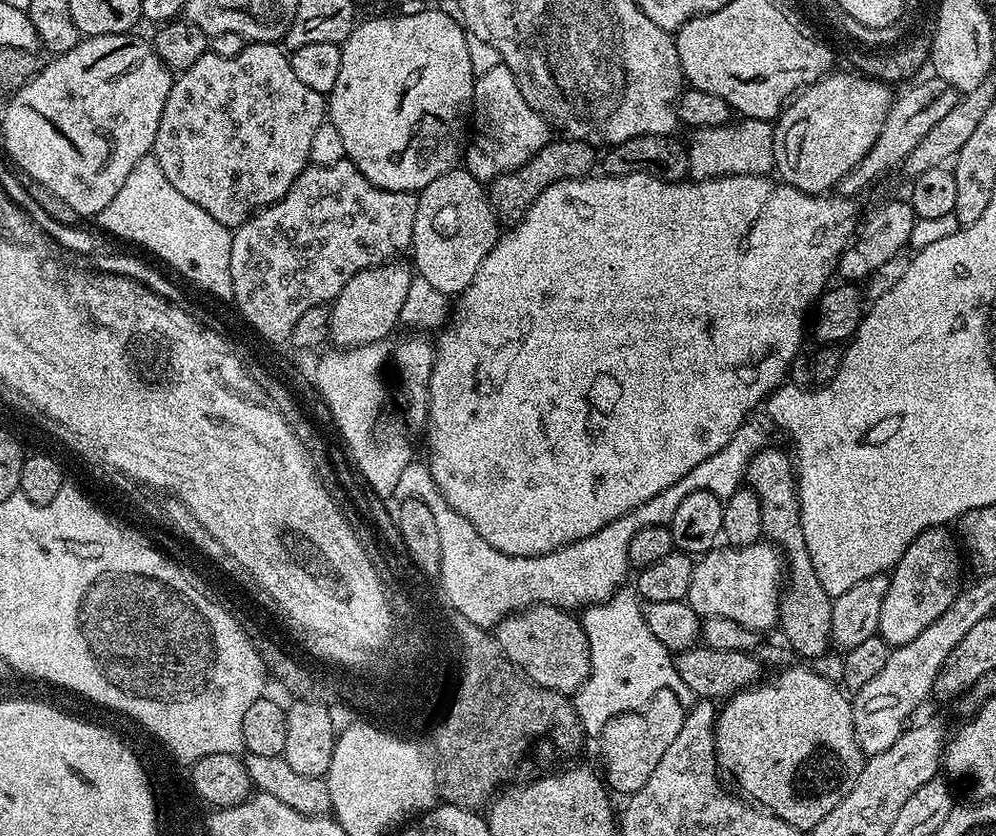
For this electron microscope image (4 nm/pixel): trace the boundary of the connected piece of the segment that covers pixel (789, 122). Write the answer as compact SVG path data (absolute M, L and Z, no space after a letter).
M855 71L825 74L809 84L807 88L796 93L783 112L775 121L774 134L775 171L780 172L779 179L786 184L793 184L798 190L813 194L824 194L835 189L840 179L862 162L862 158L874 146L878 134L882 134L882 122L886 122L886 114L894 99L894 92L889 85L880 80L869 80Z

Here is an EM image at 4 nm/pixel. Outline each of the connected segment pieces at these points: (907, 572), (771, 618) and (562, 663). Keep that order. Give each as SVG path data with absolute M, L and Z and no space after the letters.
M942 526L926 529L918 538L914 538L906 553L891 569L877 628L877 633L887 641L889 647L913 641L950 608L950 603L961 591L962 554L953 533L951 536L948 531Z
M761 542L741 548L717 546L693 563L686 603L701 618L731 618L733 622L742 622L742 626L764 634L767 628L777 627L785 580L786 561L775 544Z
M549 604L532 605L505 616L496 626L494 635L503 646L524 646L524 650L530 650L530 658L524 658L526 662L520 664L528 664L528 660L536 664L536 684L556 684L559 693L574 696L590 674L590 644L583 623L577 617L575 620L573 616L573 613Z

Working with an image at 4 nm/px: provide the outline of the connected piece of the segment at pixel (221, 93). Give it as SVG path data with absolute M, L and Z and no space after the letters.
M248 42L242 54L234 54L234 58L222 58L209 50L194 66L173 79L151 155L156 157L162 174L166 174L178 194L190 198L210 218L218 218L218 222L234 230L261 208L281 200L286 190L290 190L294 178L309 167L312 143L320 132L320 123L325 120L325 97L295 76L289 53L276 42Z

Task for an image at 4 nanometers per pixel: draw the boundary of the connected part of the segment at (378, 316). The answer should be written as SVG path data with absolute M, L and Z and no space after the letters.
M385 262L354 274L354 278L350 278L350 282L346 282L335 300L331 301L328 334L337 349L385 341L395 330L396 324L401 323L400 315L410 293L414 272L407 263L396 263Z

